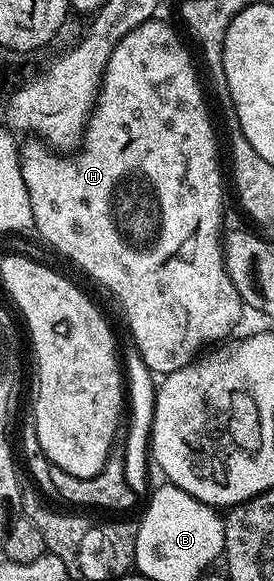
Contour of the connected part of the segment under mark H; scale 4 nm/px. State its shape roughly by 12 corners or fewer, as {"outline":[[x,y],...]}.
{"outline":[[112,49],[81,148],[18,160],[33,230],[165,377],[244,312],[194,59]]}

